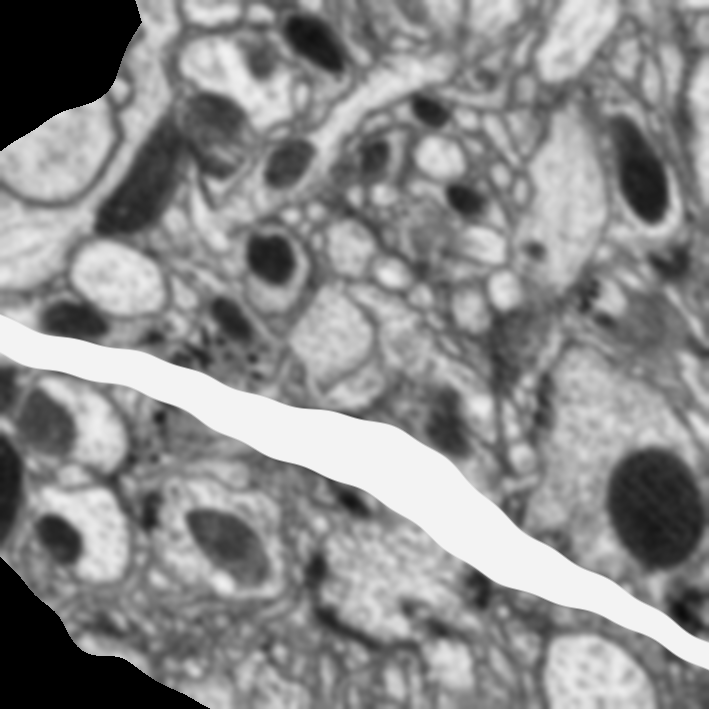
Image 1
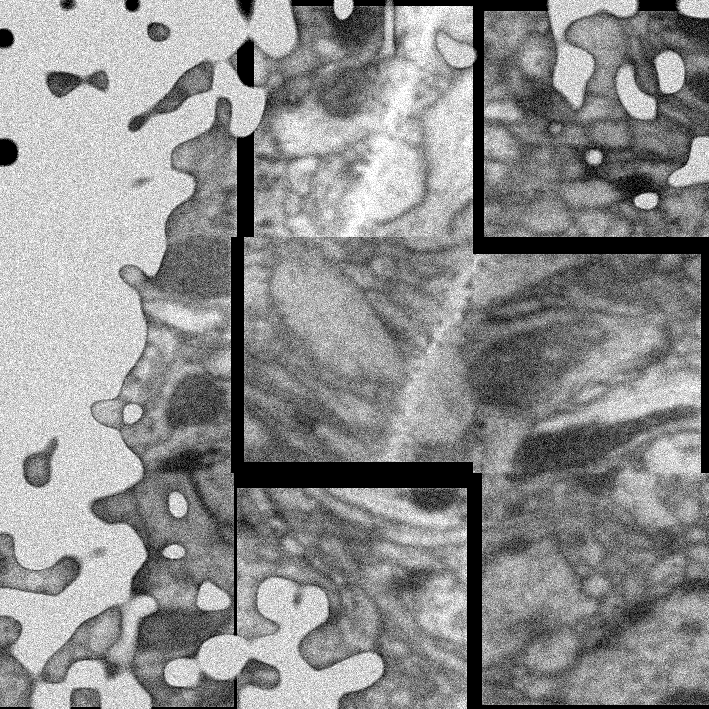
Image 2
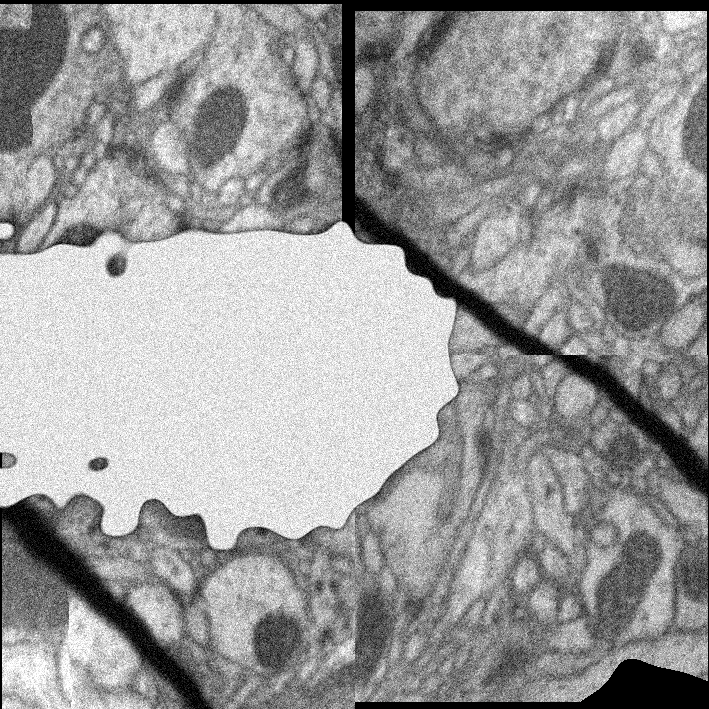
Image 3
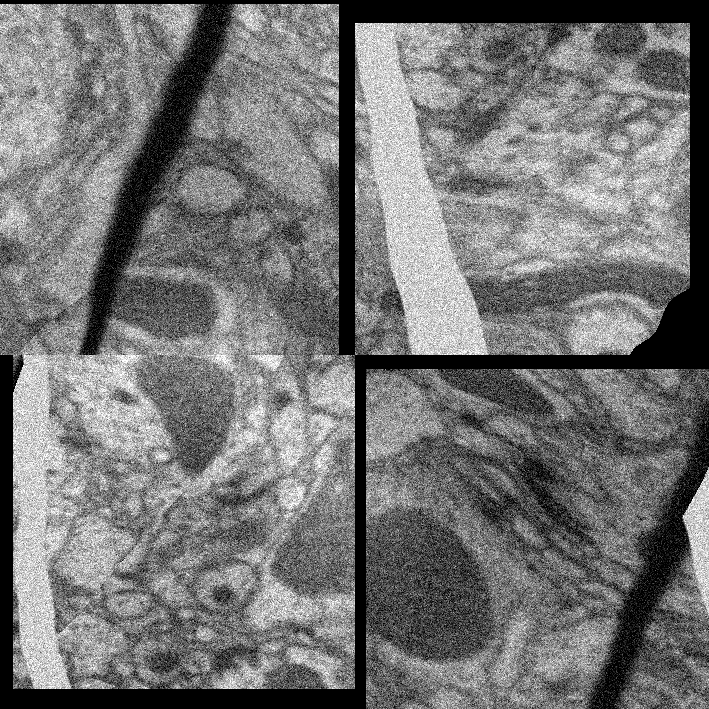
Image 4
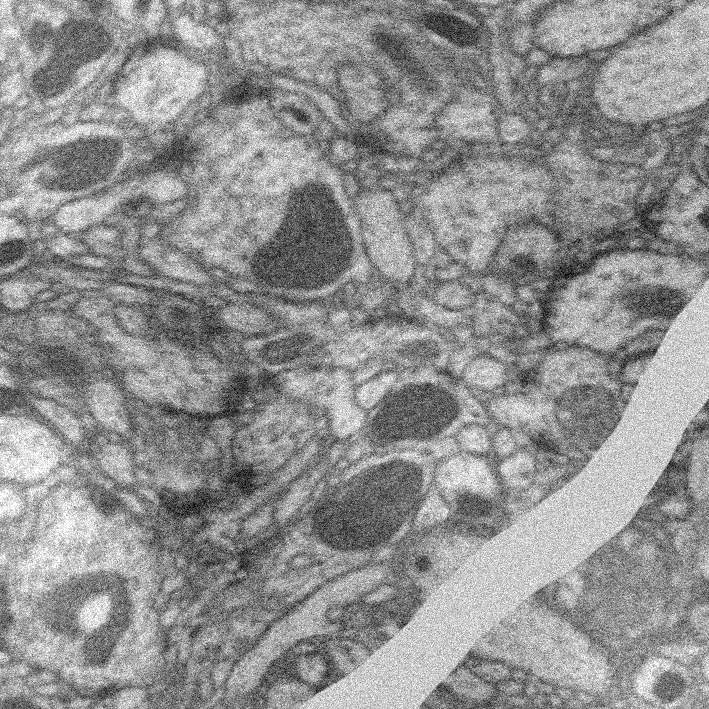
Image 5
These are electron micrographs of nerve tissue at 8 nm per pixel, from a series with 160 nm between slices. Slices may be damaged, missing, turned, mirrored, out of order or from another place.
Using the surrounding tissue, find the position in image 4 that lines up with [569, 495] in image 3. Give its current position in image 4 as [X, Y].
[551, 101]

